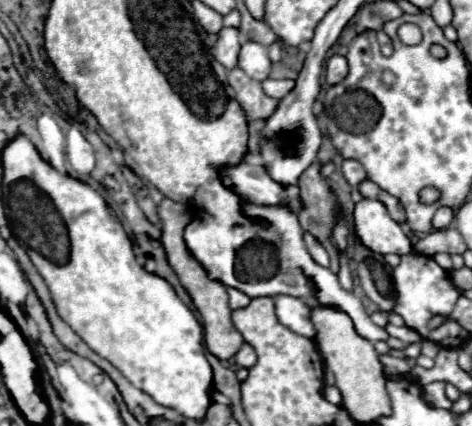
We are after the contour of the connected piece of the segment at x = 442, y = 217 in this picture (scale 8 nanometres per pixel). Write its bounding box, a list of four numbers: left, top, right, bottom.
[432,206,454,230]

